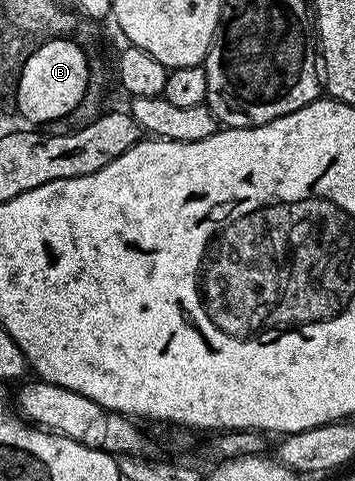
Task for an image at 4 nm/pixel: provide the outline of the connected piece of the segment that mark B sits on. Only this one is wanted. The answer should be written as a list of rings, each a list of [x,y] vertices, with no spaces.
[[[54,43],[39,51],[22,79],[21,106],[19,113],[30,125],[36,123],[55,123],[62,121],[62,111],[70,114],[70,107],[83,105],[87,98],[82,92],[85,82],[85,64],[82,55],[74,47],[66,43]]]

